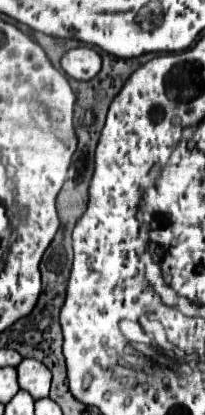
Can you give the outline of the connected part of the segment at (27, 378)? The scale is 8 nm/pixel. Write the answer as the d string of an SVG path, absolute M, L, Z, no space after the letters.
M22 359L22 363L16 367L16 371L18 371L20 389L28 391L34 399L48 397L52 375L44 363L40 363L36 359Z

